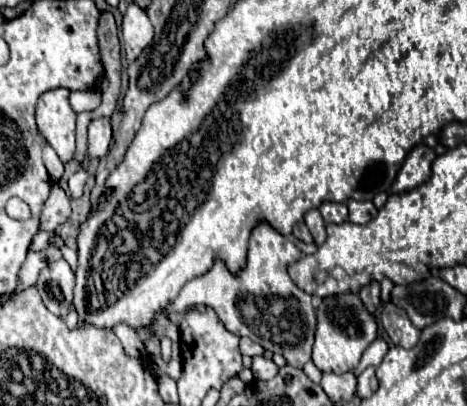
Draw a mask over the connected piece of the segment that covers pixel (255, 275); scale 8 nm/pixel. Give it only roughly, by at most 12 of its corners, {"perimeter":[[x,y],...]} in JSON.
{"perimeter":[[261,221],[247,263],[217,259],[169,309],[231,333],[303,369],[317,319],[287,275],[301,251]]}

